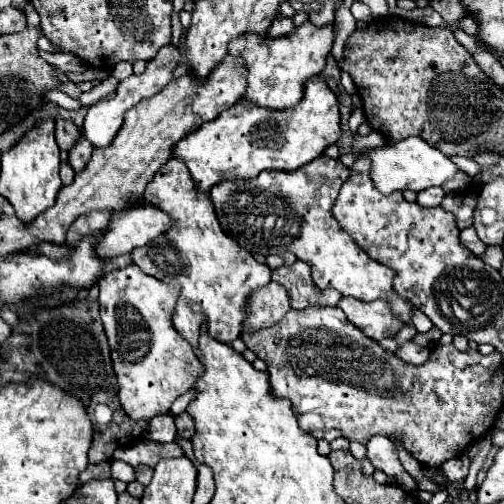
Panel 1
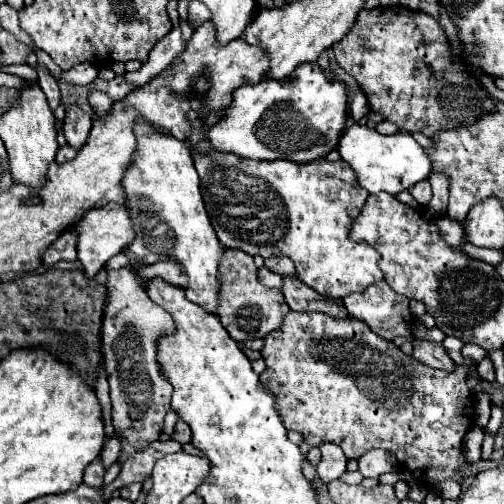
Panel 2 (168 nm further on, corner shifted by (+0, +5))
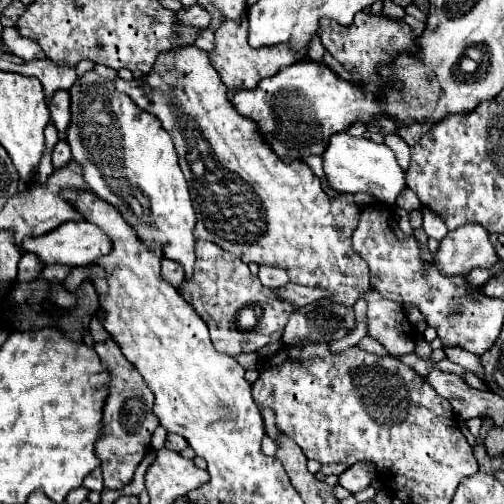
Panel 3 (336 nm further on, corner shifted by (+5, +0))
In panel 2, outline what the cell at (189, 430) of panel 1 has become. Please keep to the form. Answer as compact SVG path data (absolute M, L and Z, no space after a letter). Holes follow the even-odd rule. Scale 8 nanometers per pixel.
M177 420L173 440L177 440L179 444L189 444L191 442L191 430L189 430L189 426L183 420Z

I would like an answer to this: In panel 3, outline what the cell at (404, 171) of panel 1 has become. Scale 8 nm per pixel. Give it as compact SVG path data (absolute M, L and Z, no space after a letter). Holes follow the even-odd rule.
M348 133L332 135L324 155L324 171L328 183L338 193L368 193L380 203L394 205L396 197L406 189L404 169L398 165L394 151L384 143L374 143L368 137L352 137Z

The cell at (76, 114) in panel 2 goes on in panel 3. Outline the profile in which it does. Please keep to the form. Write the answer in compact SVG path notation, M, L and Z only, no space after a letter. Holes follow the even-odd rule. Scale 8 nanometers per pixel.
M56 91L54 93L54 99L52 99L52 105L50 105L50 113L52 113L52 121L56 125L56 129L60 133L64 133L70 125L70 95L68 91Z

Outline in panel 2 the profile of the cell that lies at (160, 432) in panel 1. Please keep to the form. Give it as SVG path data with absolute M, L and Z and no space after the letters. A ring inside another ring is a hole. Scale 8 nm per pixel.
M99 456L93 464L89 464L89 468L85 468L85 478L83 478L83 484L91 486L91 488L101 488L103 484L103 466L101 466L101 457Z

